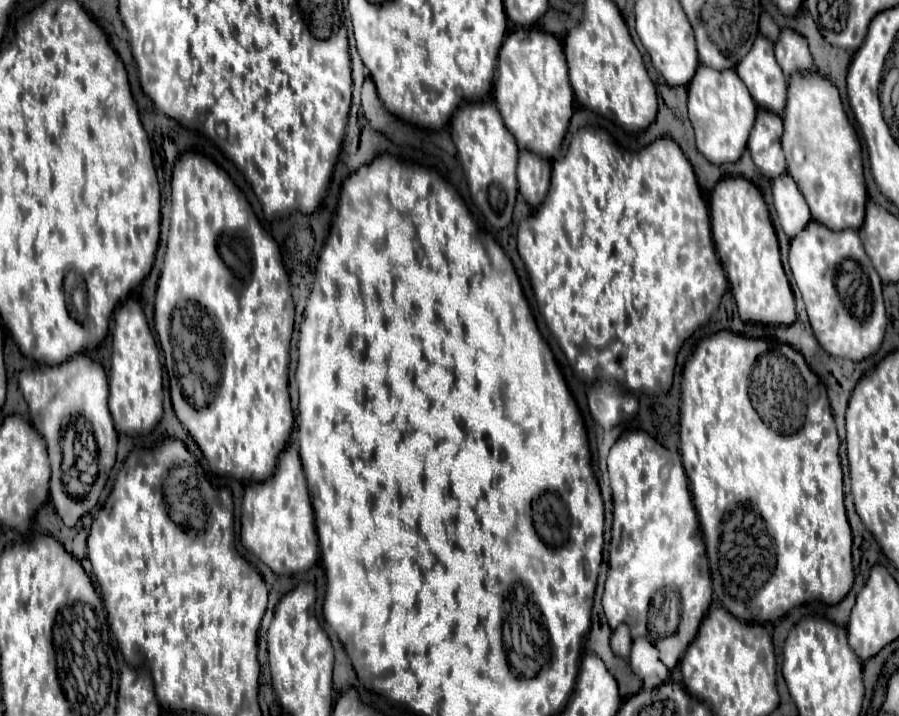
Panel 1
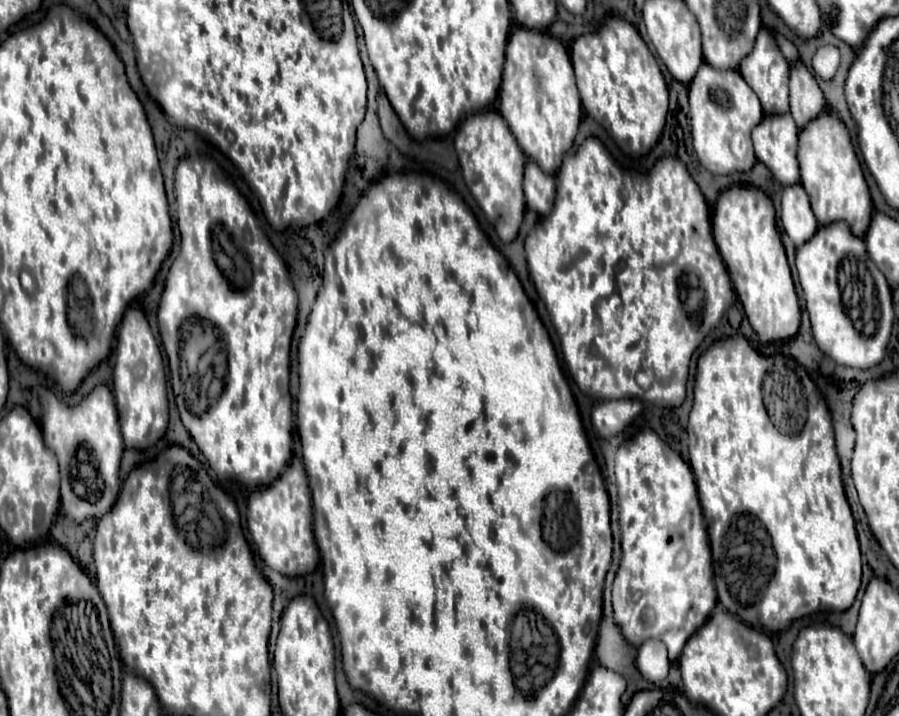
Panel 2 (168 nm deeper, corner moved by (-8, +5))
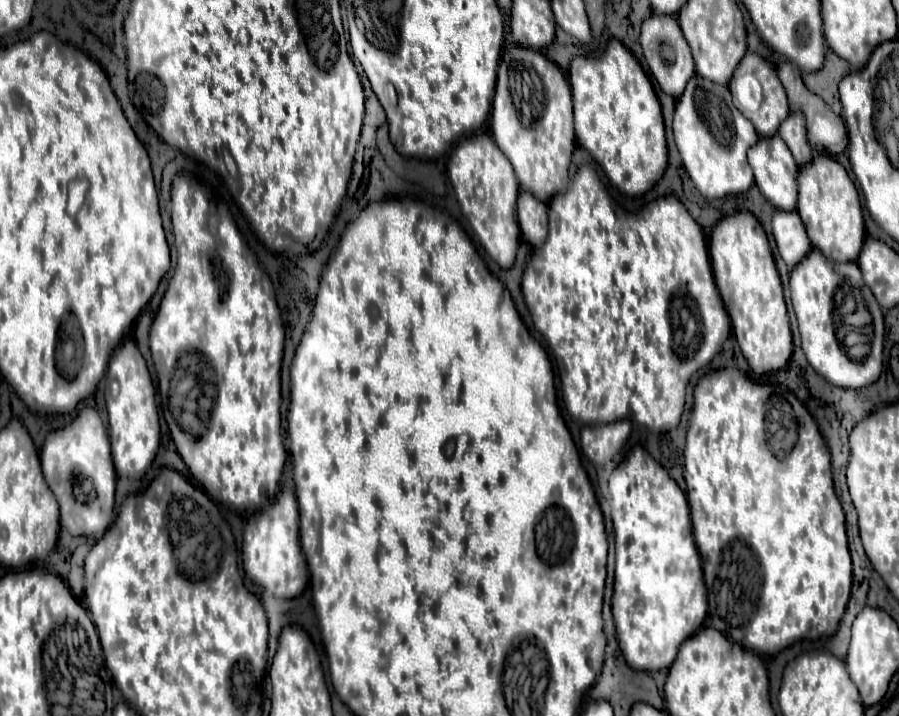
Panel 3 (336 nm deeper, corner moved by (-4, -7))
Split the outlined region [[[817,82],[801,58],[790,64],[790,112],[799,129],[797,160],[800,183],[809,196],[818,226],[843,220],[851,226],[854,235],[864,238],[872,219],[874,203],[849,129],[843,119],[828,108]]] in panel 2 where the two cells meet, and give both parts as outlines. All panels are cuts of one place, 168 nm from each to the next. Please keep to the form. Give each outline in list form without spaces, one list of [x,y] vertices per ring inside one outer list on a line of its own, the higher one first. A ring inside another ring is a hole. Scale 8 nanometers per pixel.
[[[801,58],[790,64],[790,112],[799,130],[828,108],[817,82]]]
[[[830,108],[821,111],[799,130],[797,160],[800,183],[809,196],[818,226],[843,220],[851,226],[854,235],[864,238],[872,219],[874,203],[857,157],[847,125]]]

